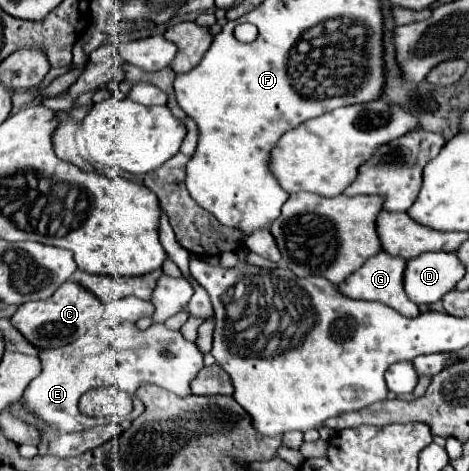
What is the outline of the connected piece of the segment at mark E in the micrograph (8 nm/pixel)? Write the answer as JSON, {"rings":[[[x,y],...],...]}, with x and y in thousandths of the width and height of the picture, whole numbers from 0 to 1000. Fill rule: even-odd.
{"rings":[[[264,633],[226,643],[213,637],[222,667],[196,696],[188,696],[175,718],[166,713],[166,722],[158,722],[154,730],[85,747],[90,790],[55,824],[51,849],[77,883],[85,883],[128,917],[166,917],[226,896],[222,887],[179,883],[166,870],[171,841],[192,824],[243,815],[256,828],[286,837],[294,820],[320,811],[354,824],[358,832],[371,832],[375,841],[401,841],[405,811],[435,781],[431,747],[384,705],[362,701],[350,688],[324,688],[316,701],[294,701],[286,684],[260,679],[260,637]],[[230,673],[232,684],[220,684]]]}

